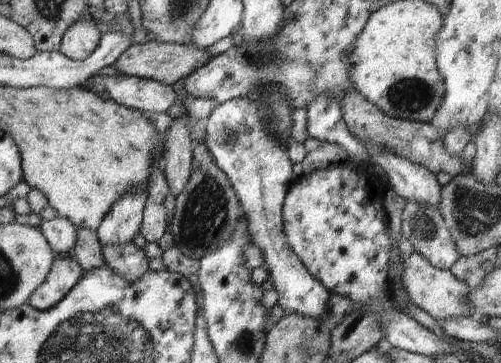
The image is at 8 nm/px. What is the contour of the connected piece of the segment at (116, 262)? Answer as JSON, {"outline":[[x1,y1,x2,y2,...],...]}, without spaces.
{"outline":[[132,242,117,245,103,244,101,249,106,265,128,282,138,280,149,270,149,259,144,250]]}

